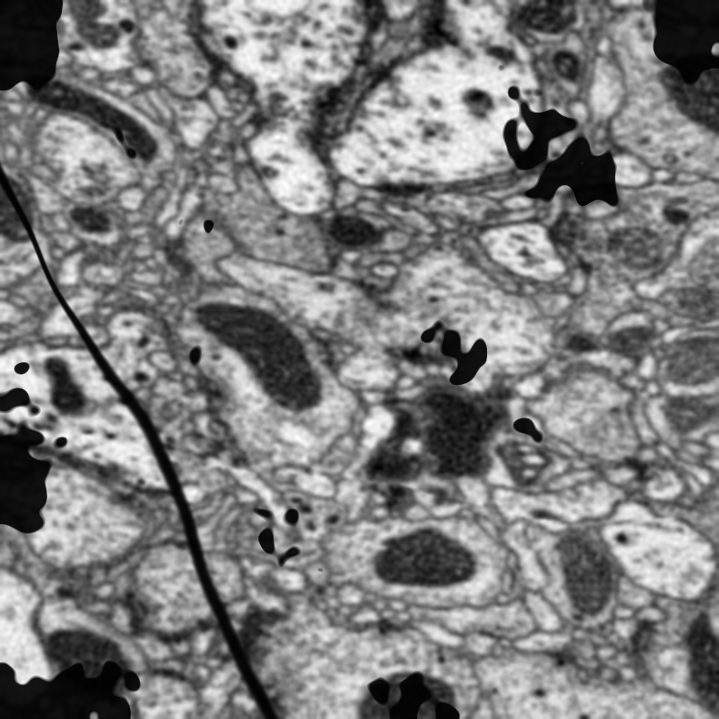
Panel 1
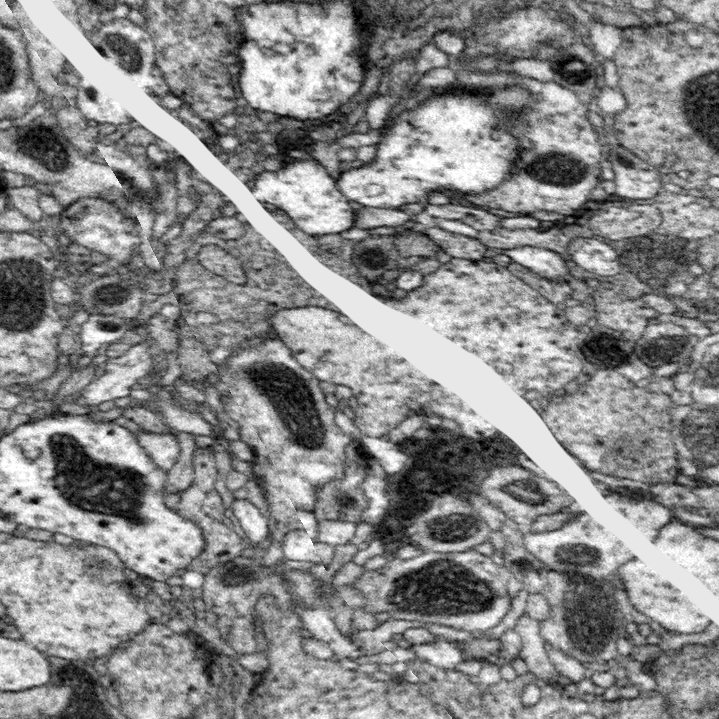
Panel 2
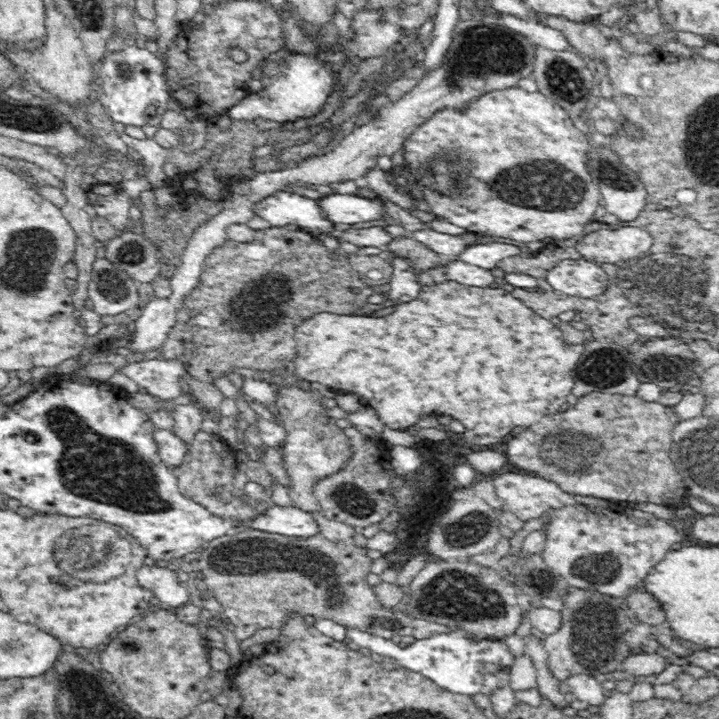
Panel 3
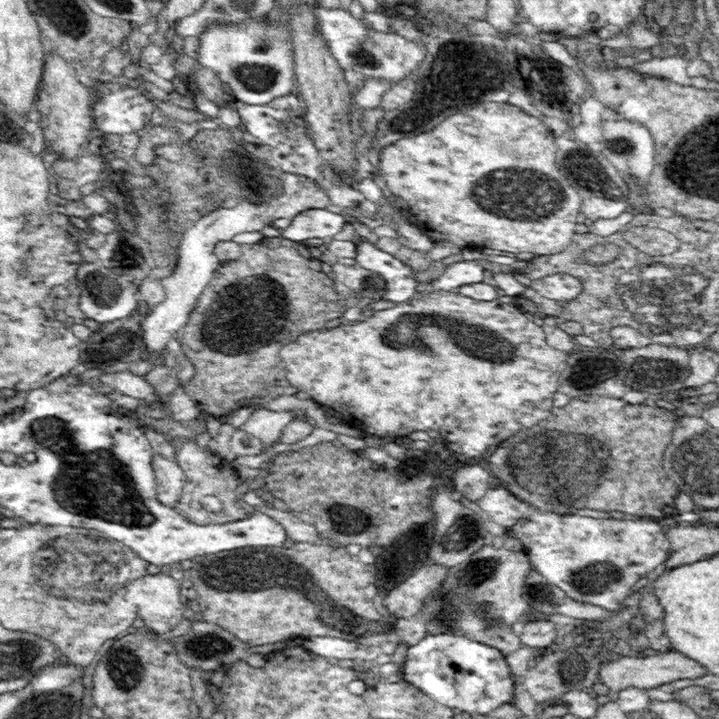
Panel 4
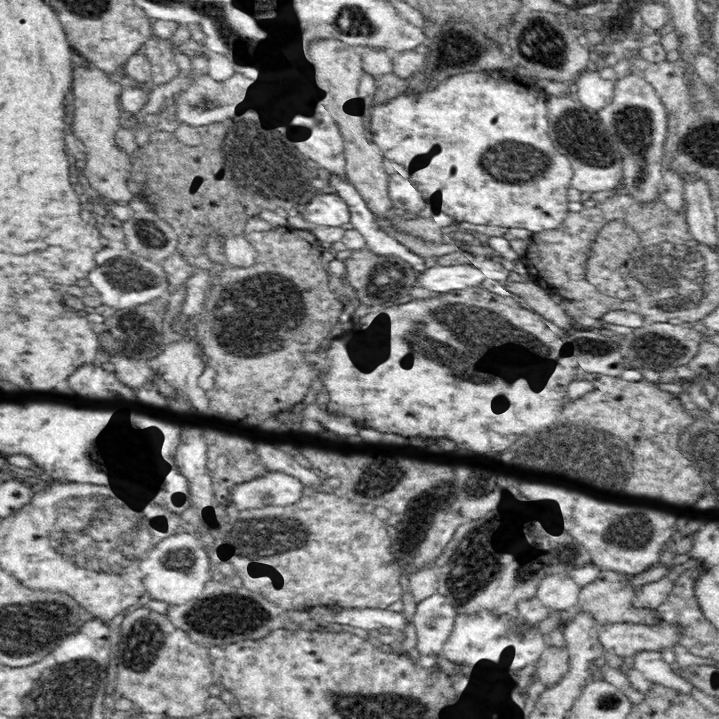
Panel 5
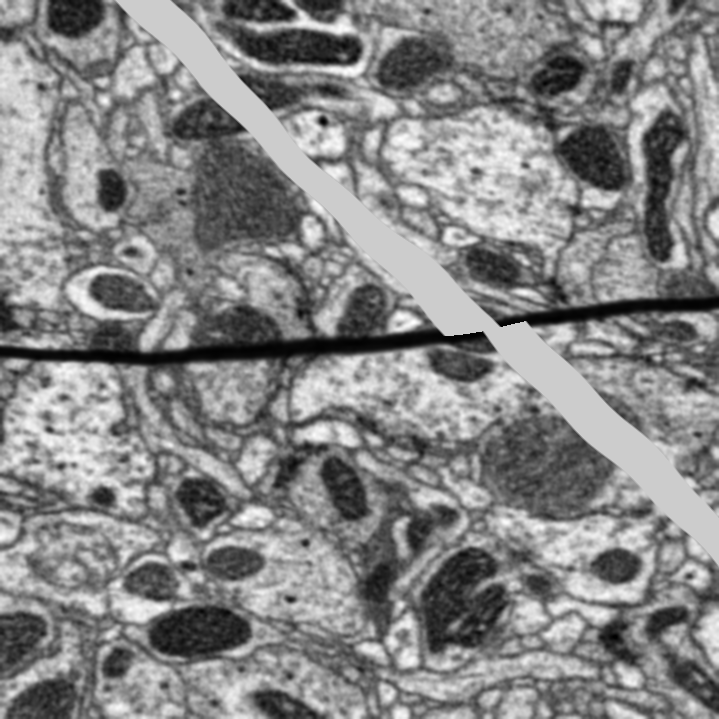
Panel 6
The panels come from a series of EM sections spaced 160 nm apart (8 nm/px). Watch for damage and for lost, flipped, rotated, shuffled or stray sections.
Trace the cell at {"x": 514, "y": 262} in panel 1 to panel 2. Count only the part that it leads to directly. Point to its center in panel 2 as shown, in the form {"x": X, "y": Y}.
{"x": 546, "y": 263}

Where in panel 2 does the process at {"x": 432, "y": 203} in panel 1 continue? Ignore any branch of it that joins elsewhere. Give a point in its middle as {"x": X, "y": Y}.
{"x": 481, "y": 220}

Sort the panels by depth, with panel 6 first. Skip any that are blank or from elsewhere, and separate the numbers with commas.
6, 5, 4, 3, 2, 1

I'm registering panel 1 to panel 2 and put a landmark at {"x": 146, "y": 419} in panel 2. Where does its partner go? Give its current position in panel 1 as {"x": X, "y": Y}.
{"x": 115, "y": 350}

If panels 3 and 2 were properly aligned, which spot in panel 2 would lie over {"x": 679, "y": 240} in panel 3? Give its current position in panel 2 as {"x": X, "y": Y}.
{"x": 683, "y": 218}

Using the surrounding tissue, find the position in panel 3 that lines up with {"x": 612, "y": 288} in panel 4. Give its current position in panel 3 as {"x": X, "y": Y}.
{"x": 623, "y": 280}

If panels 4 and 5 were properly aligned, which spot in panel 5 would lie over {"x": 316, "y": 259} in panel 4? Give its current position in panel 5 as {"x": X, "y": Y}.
{"x": 333, "y": 250}

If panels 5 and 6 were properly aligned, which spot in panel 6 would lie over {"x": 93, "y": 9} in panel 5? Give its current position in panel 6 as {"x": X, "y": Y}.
{"x": 73, "y": 29}

